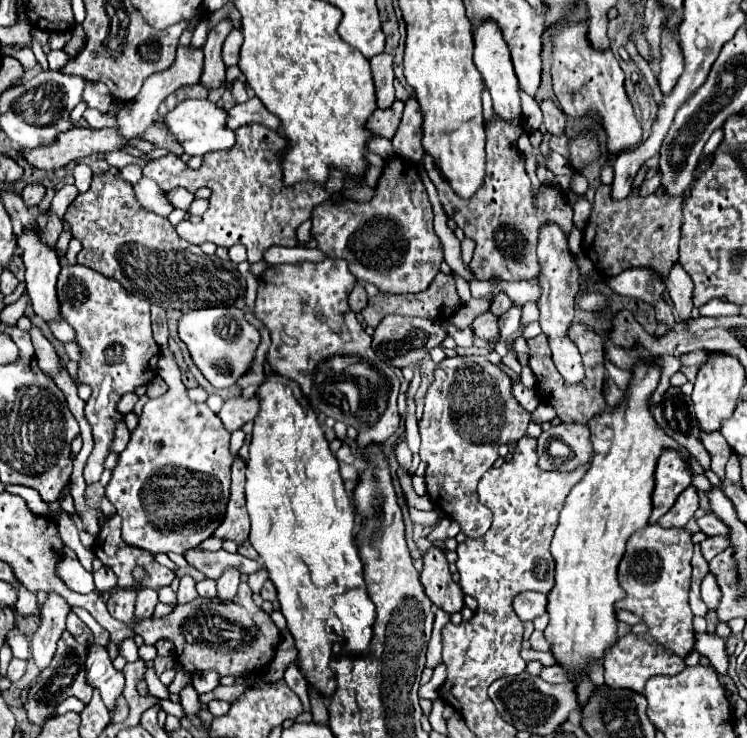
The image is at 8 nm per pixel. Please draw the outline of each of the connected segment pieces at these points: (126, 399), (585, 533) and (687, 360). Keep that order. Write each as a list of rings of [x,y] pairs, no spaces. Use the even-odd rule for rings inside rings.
[[[130,392],[130,394],[124,394],[122,396],[122,400],[120,400],[120,404],[118,404],[118,410],[120,412],[124,412],[124,414],[128,414],[128,412],[132,412],[132,408],[134,408],[134,404],[138,402],[138,394],[136,392]]]
[[[638,360],[636,364],[634,364],[634,368],[632,368],[632,378],[630,378],[630,382],[628,382],[628,388],[626,388],[626,396],[622,398],[622,402],[614,408],[614,410],[608,410],[608,412],[600,412],[600,414],[596,414],[590,422],[588,422],[588,428],[590,428],[590,442],[592,442],[592,458],[590,458],[590,468],[588,468],[588,472],[584,474],[584,478],[570,490],[570,494],[568,494],[568,498],[566,498],[566,504],[564,504],[564,508],[562,508],[562,512],[560,512],[560,520],[558,520],[558,528],[556,528],[556,532],[554,532],[554,538],[552,538],[552,546],[550,546],[550,552],[552,552],[552,556],[554,556],[554,562],[556,562],[556,574],[554,574],[554,578],[556,578],[556,582],[554,582],[554,588],[550,590],[550,594],[548,594],[548,614],[550,614],[550,622],[548,622],[548,626],[546,626],[546,630],[544,630],[544,636],[546,636],[546,640],[552,644],[552,654],[558,658],[558,664],[560,666],[564,666],[568,672],[572,672],[572,674],[584,674],[586,672],[586,660],[588,658],[596,658],[596,660],[600,660],[602,658],[602,654],[604,654],[604,650],[608,648],[608,646],[612,646],[614,644],[614,640],[616,640],[616,616],[614,616],[614,602],[616,600],[620,600],[620,598],[624,598],[624,590],[620,588],[620,584],[618,584],[618,578],[616,578],[616,570],[618,570],[618,564],[620,564],[620,560],[622,560],[622,554],[624,554],[624,550],[626,550],[626,542],[628,542],[628,538],[636,532],[636,530],[640,530],[640,528],[644,528],[646,524],[648,524],[648,518],[650,518],[650,512],[652,512],[652,492],[654,492],[654,464],[658,464],[658,456],[662,454],[662,450],[666,450],[666,448],[674,448],[678,450],[684,456],[684,460],[688,462],[688,467],[690,468],[690,476],[692,476],[692,484],[698,488],[700,491],[708,491],[711,489],[712,484],[704,475],[695,474],[690,466],[691,456],[689,452],[683,447],[680,446],[673,438],[670,436],[666,436],[666,432],[662,432],[662,428],[658,426],[658,422],[654,420],[654,416],[652,416],[652,412],[650,412],[650,394],[654,394],[654,388],[658,388],[658,380],[660,380],[660,372],[658,372],[658,364],[654,364],[654,362],[646,362],[646,360]]]
[[[699,349],[699,353],[697,351],[694,351],[692,353],[688,354],[682,354],[680,356],[680,364],[682,366],[698,366],[699,367],[706,362],[706,350],[704,349]]]

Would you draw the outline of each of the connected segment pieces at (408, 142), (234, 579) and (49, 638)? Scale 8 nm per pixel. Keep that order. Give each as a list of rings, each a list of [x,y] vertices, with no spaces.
[[[416,98],[406,100],[398,132],[392,138],[392,146],[400,158],[414,160],[414,162],[422,160],[422,154],[424,154],[424,148],[422,148],[422,114],[420,114],[420,106],[418,106]]]
[[[226,568],[216,582],[218,582],[218,598],[230,600],[230,598],[234,598],[234,594],[238,590],[240,572],[236,568]]]
[[[48,592],[46,602],[40,606],[40,626],[34,632],[32,642],[30,642],[34,664],[40,670],[48,668],[48,664],[54,656],[56,642],[58,642],[58,636],[64,632],[64,620],[66,620],[68,612],[70,612],[68,602],[62,596],[58,596],[56,592],[54,594]]]

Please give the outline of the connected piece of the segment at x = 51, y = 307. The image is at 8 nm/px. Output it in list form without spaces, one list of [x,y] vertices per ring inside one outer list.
[[[24,230],[18,236],[18,246],[24,248],[22,260],[26,266],[26,286],[32,300],[34,314],[44,322],[60,322],[56,296],[56,278],[60,272],[60,262],[56,252],[40,240],[34,230]]]

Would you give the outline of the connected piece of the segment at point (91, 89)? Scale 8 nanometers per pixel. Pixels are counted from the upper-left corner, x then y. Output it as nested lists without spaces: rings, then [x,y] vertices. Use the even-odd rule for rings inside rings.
[[[88,82],[86,90],[84,90],[84,98],[82,98],[90,108],[96,108],[100,112],[108,110],[108,104],[112,102],[112,96],[108,92],[108,88],[102,82]]]

